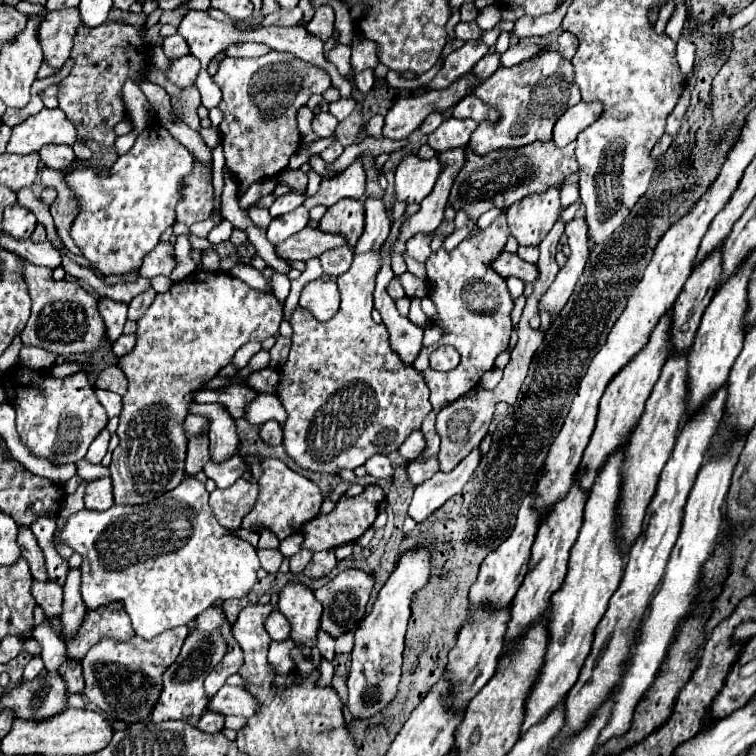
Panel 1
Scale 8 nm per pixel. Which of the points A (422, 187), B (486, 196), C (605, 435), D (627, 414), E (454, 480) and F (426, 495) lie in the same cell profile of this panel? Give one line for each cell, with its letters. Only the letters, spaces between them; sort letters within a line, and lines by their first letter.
A
B
C D
E F

